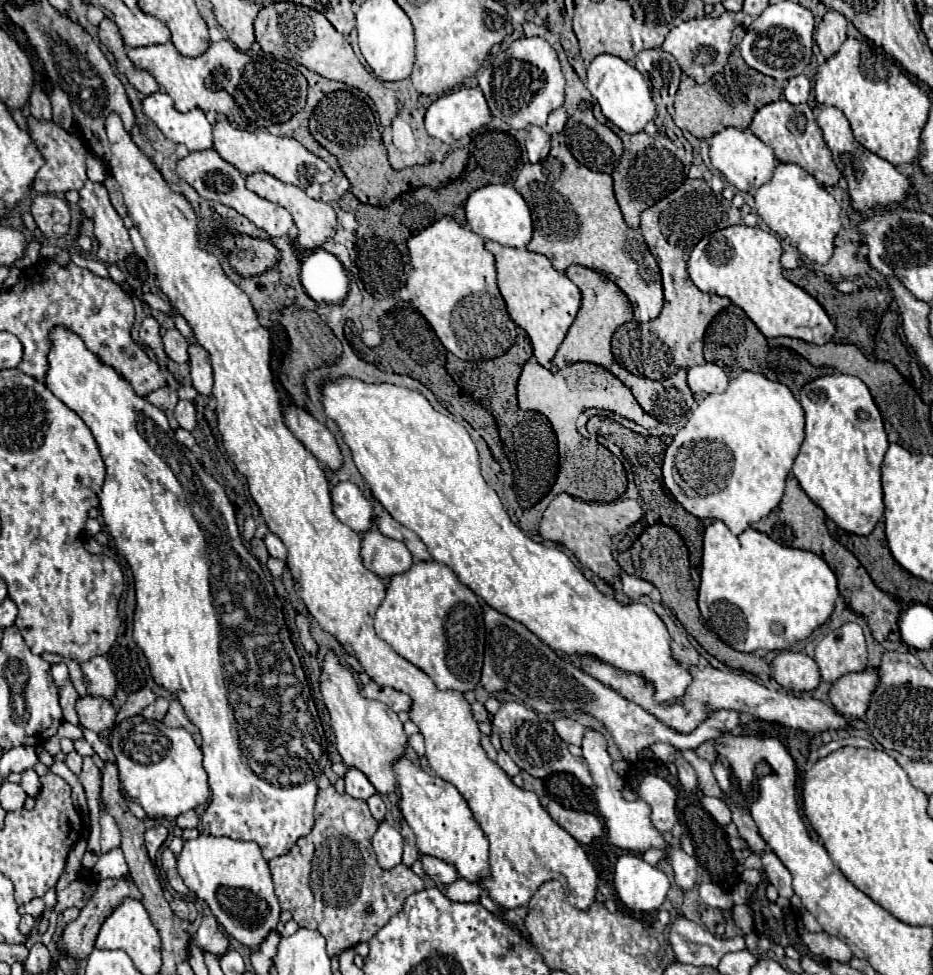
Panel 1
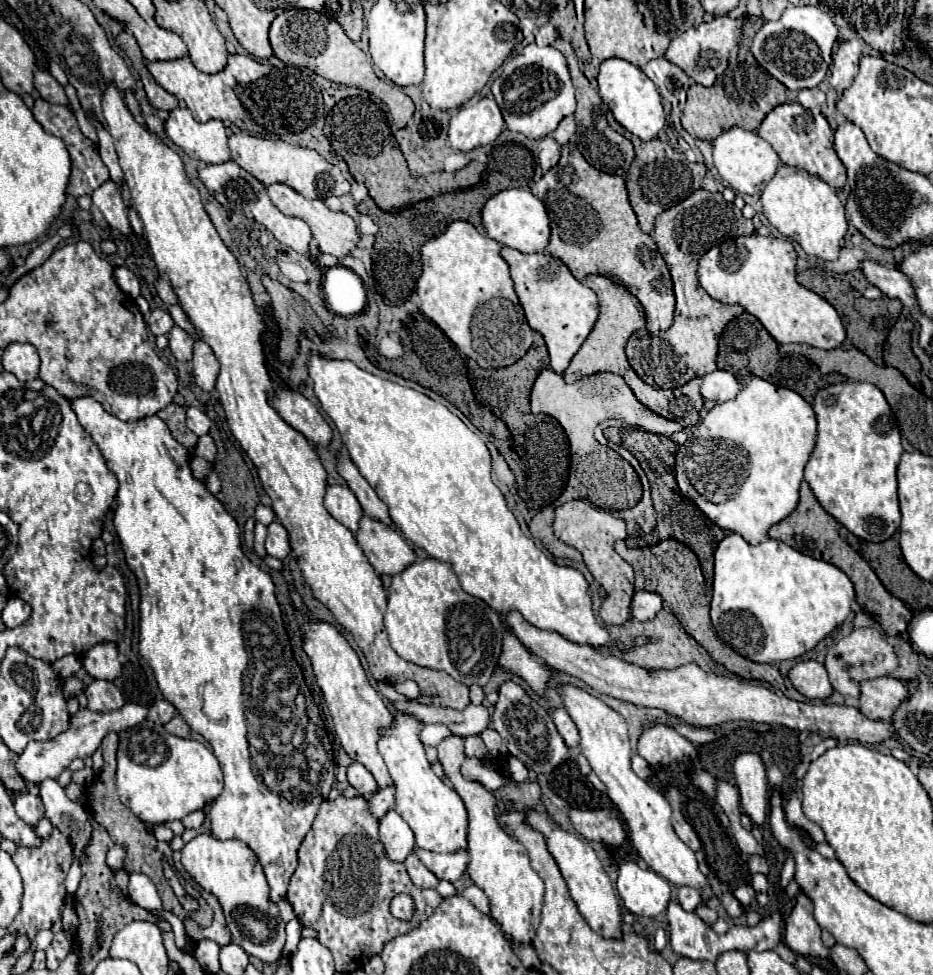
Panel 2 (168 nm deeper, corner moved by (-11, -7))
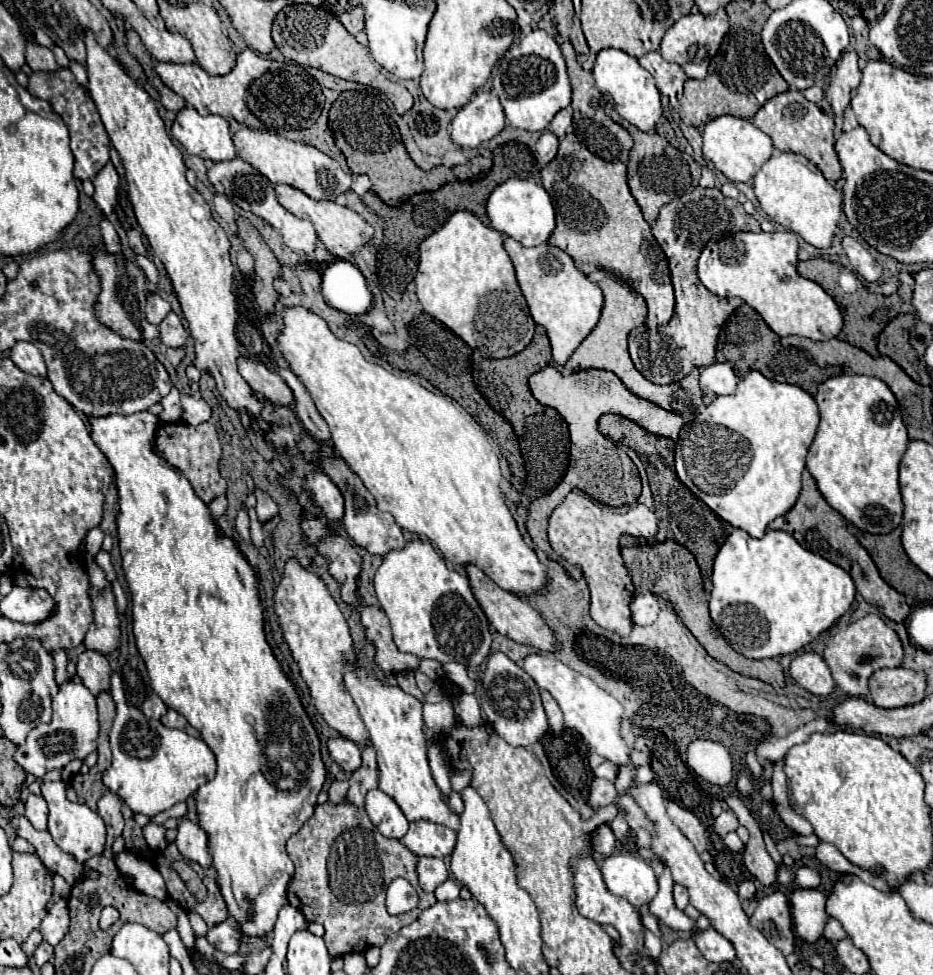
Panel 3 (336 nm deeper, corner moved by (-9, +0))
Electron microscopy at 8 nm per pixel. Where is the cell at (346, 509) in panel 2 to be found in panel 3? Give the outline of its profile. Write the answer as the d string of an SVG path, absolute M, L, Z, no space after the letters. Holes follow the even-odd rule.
M316 472L316 474L308 476L302 486L312 492L312 500L324 510L324 514L330 522L342 520L342 512L344 512L342 492L326 474Z

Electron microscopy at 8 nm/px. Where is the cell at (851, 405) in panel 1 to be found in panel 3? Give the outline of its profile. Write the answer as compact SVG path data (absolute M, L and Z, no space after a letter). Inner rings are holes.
M840 374L840 376L834 376L834 378L828 378L826 382L822 382L818 386L818 394L814 396L816 404L818 404L818 410L820 410L820 426L818 426L818 432L816 432L816 438L808 450L808 456L806 456L806 470L812 474L812 478L816 480L818 484L818 490L820 494L824 496L824 500L834 508L838 510L848 522L852 522L854 526L858 526L860 530L866 530L870 534L888 534L892 532L900 520L902 520L902 498L900 498L900 488L898 488L898 464L900 464L900 458L908 446L908 434L906 434L906 428L902 424L902 416L900 416L900 410L898 410L898 402L892 394L892 390L878 378L872 378L872 376L858 376L858 374Z

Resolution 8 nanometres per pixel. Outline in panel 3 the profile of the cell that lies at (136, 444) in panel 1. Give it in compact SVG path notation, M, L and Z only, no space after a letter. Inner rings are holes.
M148 410L130 414L130 416L118 416L118 414L88 416L88 424L90 424L90 436L92 436L94 444L108 458L108 462L112 464L114 474L116 474L116 488L118 488L116 528L118 528L118 538L120 538L122 566L124 566L128 588L130 588L130 594L132 594L132 628L134 628L134 638L136 638L138 652L144 658L146 668L148 668L152 690L162 698L162 702L168 708L174 708L176 712L180 712L188 720L190 726L200 730L202 740L216 754L216 762L218 762L216 778L198 788L198 792L196 792L196 812L198 812L198 824L208 832L208 838L210 838L210 852L212 852L214 868L218 872L220 892L224 896L224 902L226 902L230 914L240 922L240 932L242 934L246 934L246 936L266 936L274 928L278 910L288 902L286 900L286 888L288 888L288 882L292 878L290 876L292 862L290 862L290 858L286 854L286 840L294 832L298 832L302 828L302 824L312 816L312 812L316 808L316 796L320 794L320 790L322 790L322 786L326 782L326 766L322 762L320 738L318 738L316 728L314 728L312 720L308 718L308 714L306 714L306 710L304 710L304 706L300 702L296 686L292 684L292 680L282 670L282 664L278 662L278 658L274 656L274 652L272 652L272 648L270 648L270 644L266 640L264 606L262 606L260 594L258 594L260 576L258 576L256 568L240 552L236 542L218 528L210 508L196 496L196 492L194 492L192 484L186 480L186 476L182 476L182 472L176 472L176 468L168 466L166 460L162 460L162 456L158 456L158 452L154 452L154 432L158 430L158 424L160 424L158 416L150 414ZM246 898L252 898L254 904L248 904ZM248 910L254 912L252 920L246 918Z

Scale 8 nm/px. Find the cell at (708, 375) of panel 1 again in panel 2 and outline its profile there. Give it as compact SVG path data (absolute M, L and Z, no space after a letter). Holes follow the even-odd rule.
M714 371L702 377L702 385L700 385L700 393L704 399L722 403L728 399L734 399L740 391L740 383L736 381L736 377L728 371Z

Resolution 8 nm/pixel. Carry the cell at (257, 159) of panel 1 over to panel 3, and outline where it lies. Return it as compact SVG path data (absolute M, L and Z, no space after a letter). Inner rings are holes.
M252 128L238 130L232 136L232 142L234 142L236 154L242 160L246 160L248 164L252 164L272 184L282 182L282 184L294 186L294 188L302 190L304 194L308 194L310 198L334 200L338 194L346 192L352 184L352 178L340 168L340 164L336 160L332 160L318 148L308 146L304 142L292 142L292 140L272 134L268 130L252 130Z

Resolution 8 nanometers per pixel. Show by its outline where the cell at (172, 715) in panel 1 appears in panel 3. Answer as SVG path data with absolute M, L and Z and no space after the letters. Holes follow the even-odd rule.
M168 710L164 716L162 716L162 724L164 726L168 726L168 728L178 728L178 730L184 730L184 732L188 732L190 736L200 736L200 732L196 730L196 728L192 728L188 722L186 722L186 718L182 716L182 714L178 714L176 710Z

